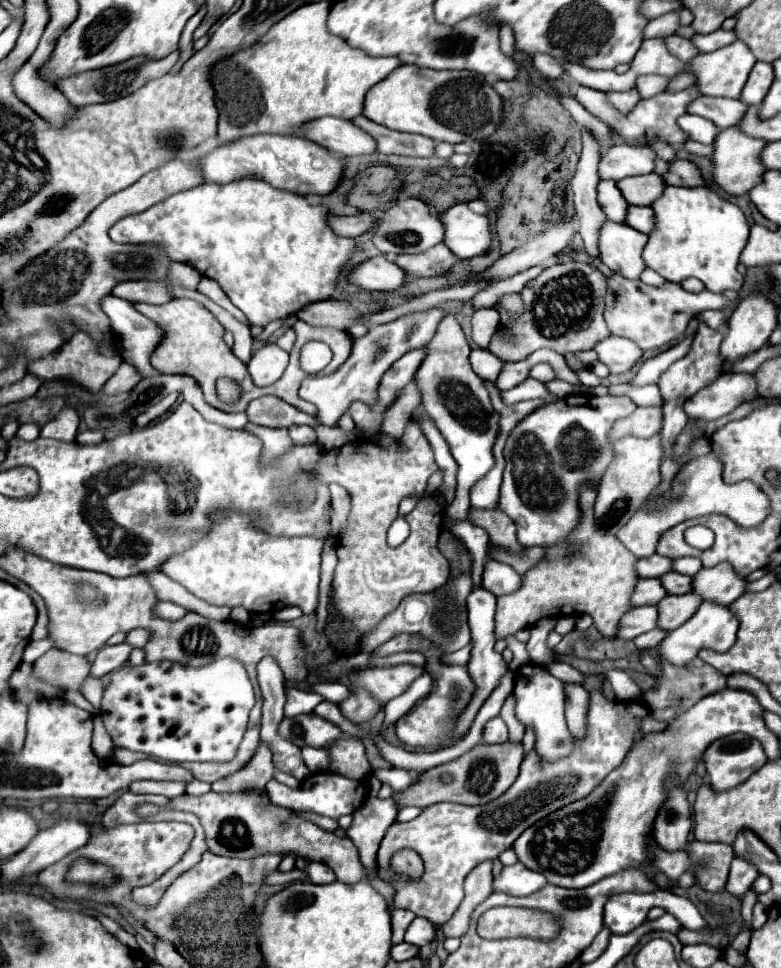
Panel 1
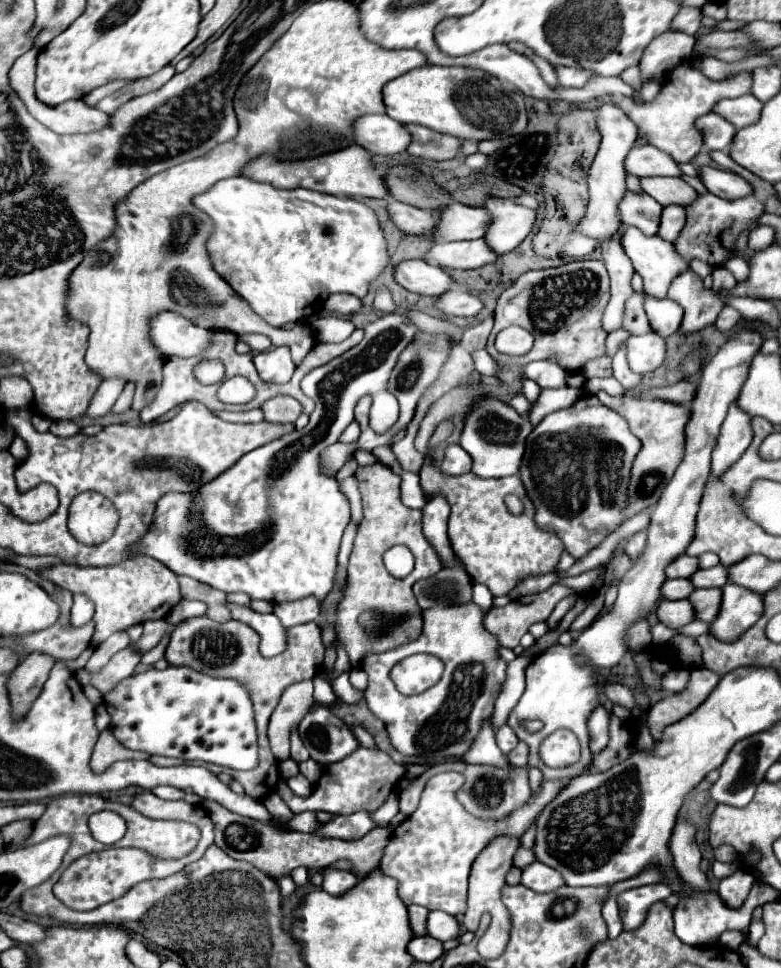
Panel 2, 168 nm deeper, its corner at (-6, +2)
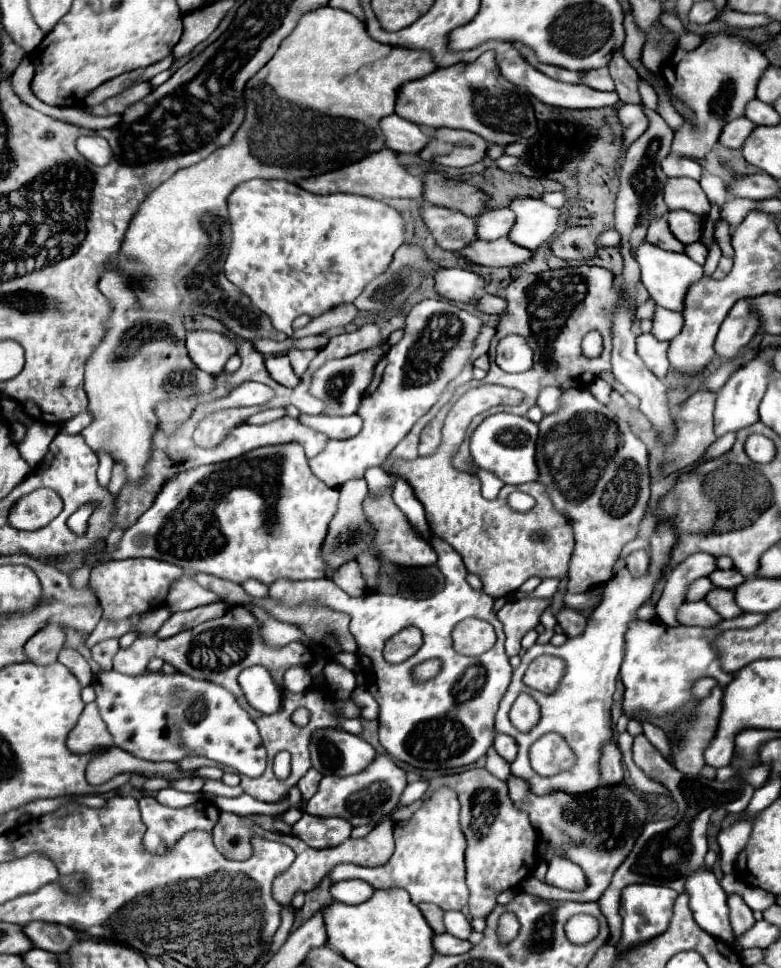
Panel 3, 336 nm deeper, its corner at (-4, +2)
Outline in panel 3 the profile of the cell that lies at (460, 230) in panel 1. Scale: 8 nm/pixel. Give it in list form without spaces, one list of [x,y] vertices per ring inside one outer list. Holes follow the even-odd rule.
[[[519,197],[511,203],[511,211],[517,215],[517,223],[509,233],[513,243],[535,251],[549,243],[553,233],[559,229],[559,209],[545,205],[541,199]]]

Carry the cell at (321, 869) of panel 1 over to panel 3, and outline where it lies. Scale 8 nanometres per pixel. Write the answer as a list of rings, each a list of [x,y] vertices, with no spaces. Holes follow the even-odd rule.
[[[349,879],[349,881],[341,881],[341,883],[335,883],[331,887],[331,893],[337,901],[343,901],[347,905],[357,905],[357,903],[363,903],[367,901],[375,889],[365,883],[365,881],[359,881],[359,879]]]

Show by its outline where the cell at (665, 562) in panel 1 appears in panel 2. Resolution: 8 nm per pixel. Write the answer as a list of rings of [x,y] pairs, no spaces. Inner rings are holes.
[[[679,555],[677,559],[673,559],[667,569],[665,575],[667,579],[677,579],[677,577],[691,577],[697,571],[697,557],[689,557],[689,555]]]

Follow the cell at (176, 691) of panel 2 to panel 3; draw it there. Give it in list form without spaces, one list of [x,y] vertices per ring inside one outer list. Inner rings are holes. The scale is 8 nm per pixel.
[[[111,669],[93,673],[91,687],[95,689],[95,701],[109,733],[115,739],[115,745],[139,759],[181,761],[185,757],[171,755],[201,755],[247,777],[259,777],[265,771],[267,753],[257,725],[233,699],[233,693],[225,691],[221,685],[199,681],[183,673],[165,675],[145,671],[131,677]]]

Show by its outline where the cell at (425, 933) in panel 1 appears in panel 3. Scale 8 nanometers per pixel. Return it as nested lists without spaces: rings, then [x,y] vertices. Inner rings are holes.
[[[447,911],[445,913],[445,927],[447,927],[447,933],[451,933],[459,939],[467,939],[473,933],[471,921],[461,911]]]

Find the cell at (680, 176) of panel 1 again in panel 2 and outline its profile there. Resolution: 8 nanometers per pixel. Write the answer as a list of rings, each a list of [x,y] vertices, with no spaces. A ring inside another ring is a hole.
[[[699,167],[699,181],[707,187],[709,193],[719,195],[723,199],[739,199],[753,193],[751,185],[739,175],[715,167]]]

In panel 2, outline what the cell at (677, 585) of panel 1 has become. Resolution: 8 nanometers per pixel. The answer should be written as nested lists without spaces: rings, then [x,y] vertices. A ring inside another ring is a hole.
[[[717,565],[711,569],[699,569],[695,571],[695,575],[689,577],[689,581],[695,585],[695,589],[723,587],[727,583],[727,569],[723,565]]]

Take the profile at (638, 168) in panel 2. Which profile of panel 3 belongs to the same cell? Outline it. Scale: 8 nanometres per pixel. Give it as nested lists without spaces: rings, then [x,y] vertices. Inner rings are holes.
[[[669,155],[665,159],[665,163],[661,163],[665,175],[669,177],[691,177],[691,179],[699,179],[703,167],[689,157],[679,157],[679,155]]]

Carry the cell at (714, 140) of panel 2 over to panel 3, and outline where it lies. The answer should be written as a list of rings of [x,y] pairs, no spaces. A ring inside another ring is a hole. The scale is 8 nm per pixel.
[[[747,117],[733,119],[733,121],[729,121],[729,125],[723,127],[723,133],[719,137],[719,143],[723,143],[725,147],[731,147],[731,149],[739,149],[739,147],[743,147],[745,139],[751,135],[751,131],[755,127],[757,125],[753,121],[749,121]]]

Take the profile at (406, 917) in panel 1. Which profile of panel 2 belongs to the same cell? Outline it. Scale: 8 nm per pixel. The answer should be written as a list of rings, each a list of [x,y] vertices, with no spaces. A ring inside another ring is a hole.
[[[409,905],[409,923],[411,923],[411,931],[415,937],[425,935],[425,919],[429,909],[423,909],[421,905]]]

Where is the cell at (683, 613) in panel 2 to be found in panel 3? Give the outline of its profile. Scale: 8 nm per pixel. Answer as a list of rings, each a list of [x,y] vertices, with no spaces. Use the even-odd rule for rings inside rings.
[[[705,601],[683,603],[677,613],[677,621],[683,625],[699,625],[699,627],[715,627],[723,621],[723,617]]]

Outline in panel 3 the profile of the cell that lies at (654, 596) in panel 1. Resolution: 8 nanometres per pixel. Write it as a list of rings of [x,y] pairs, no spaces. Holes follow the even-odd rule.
[[[703,577],[703,579],[699,579],[697,583],[693,583],[693,585],[689,587],[689,591],[687,591],[687,601],[705,599],[705,595],[707,595],[711,589],[713,589],[713,583],[711,583],[707,577]]]

